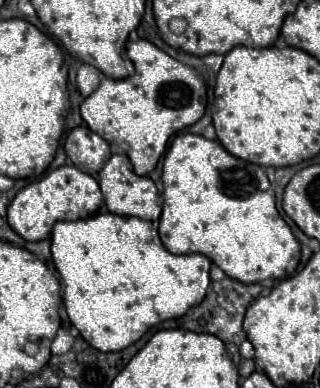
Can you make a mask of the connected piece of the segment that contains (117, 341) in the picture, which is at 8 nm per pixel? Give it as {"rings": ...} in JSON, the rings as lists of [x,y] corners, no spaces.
{"rings":[[[105,212],[85,220],[57,222],[51,233],[51,254],[63,282],[63,304],[71,324],[93,348],[101,352],[119,352],[137,342],[151,326],[183,316],[189,308],[201,304],[209,288],[211,262],[207,256],[175,256],[167,252],[151,222],[135,216]]]}

